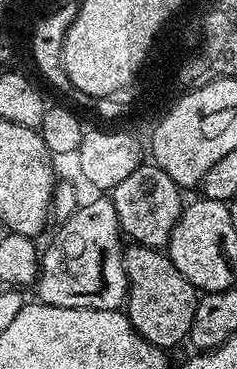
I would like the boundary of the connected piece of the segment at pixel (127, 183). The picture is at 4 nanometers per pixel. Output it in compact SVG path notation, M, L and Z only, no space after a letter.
M144 161L132 169L129 177L124 177L112 192L116 215L122 226L123 236L139 247L165 248L172 237L172 229L180 217L184 206L183 192L153 161Z

